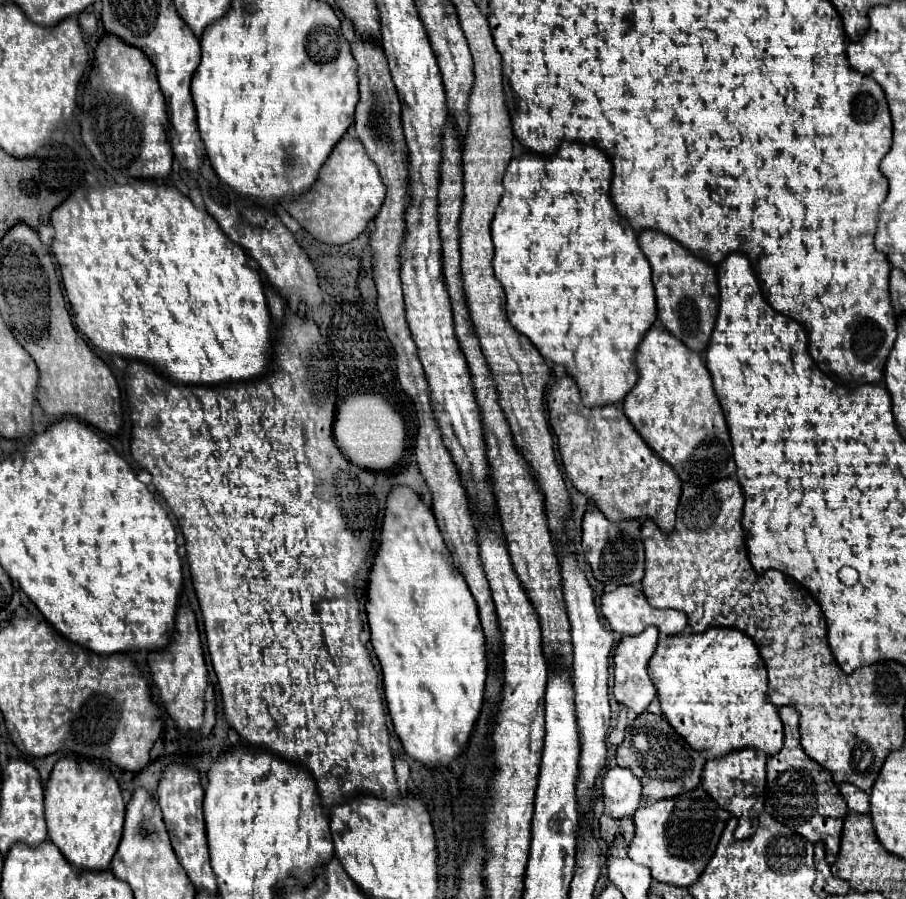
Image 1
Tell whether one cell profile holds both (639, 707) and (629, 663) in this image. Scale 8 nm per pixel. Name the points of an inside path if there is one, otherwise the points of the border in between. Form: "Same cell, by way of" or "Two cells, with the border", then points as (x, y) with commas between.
Same cell, by way of (631, 685)

